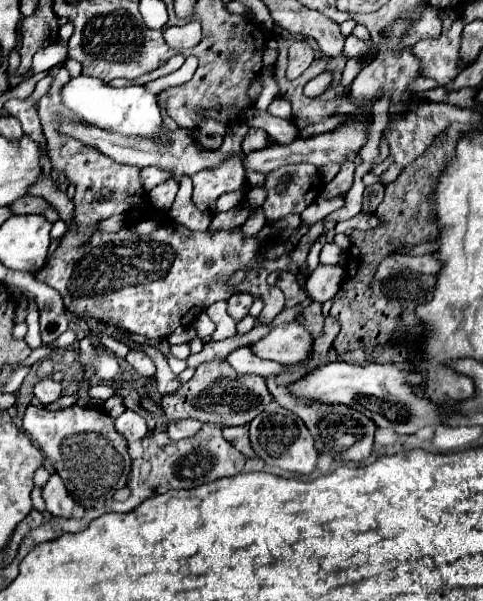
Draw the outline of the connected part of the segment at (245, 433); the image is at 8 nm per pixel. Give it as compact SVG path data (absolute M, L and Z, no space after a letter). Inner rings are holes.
M239 425L239 427L221 427L223 437L233 443L245 457L253 457L253 449L249 445L249 425Z

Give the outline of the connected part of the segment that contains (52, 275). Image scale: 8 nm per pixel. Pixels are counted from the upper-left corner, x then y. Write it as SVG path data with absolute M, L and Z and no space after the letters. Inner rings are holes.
M175 221L161 225L153 237L133 237L127 227L121 233L93 237L93 241L77 241L73 233L65 233L53 259L45 269L35 273L35 279L67 295L67 311L81 319L115 325L147 339L167 339L177 327L191 325L211 303L227 299L237 291L263 297L265 307L257 323L271 323L283 309L283 301L277 289L265 285L267 275L271 271L291 271L304 287L310 275L305 263L309 247L293 249L277 261L257 263L263 251L265 247L259 249L255 237L243 239L237 231L209 235L191 231ZM243 267L255 267L247 275L249 283L241 283L233 291L227 289L225 283L231 273Z

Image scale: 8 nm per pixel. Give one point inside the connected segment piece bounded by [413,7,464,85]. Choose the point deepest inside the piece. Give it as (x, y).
(439, 55)

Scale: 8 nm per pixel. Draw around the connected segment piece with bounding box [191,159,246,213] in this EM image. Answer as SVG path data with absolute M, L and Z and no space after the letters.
M227 159L220 166L195 173L193 181L193 203L203 213L213 213L219 195L235 191L246 183L244 168L240 163Z

